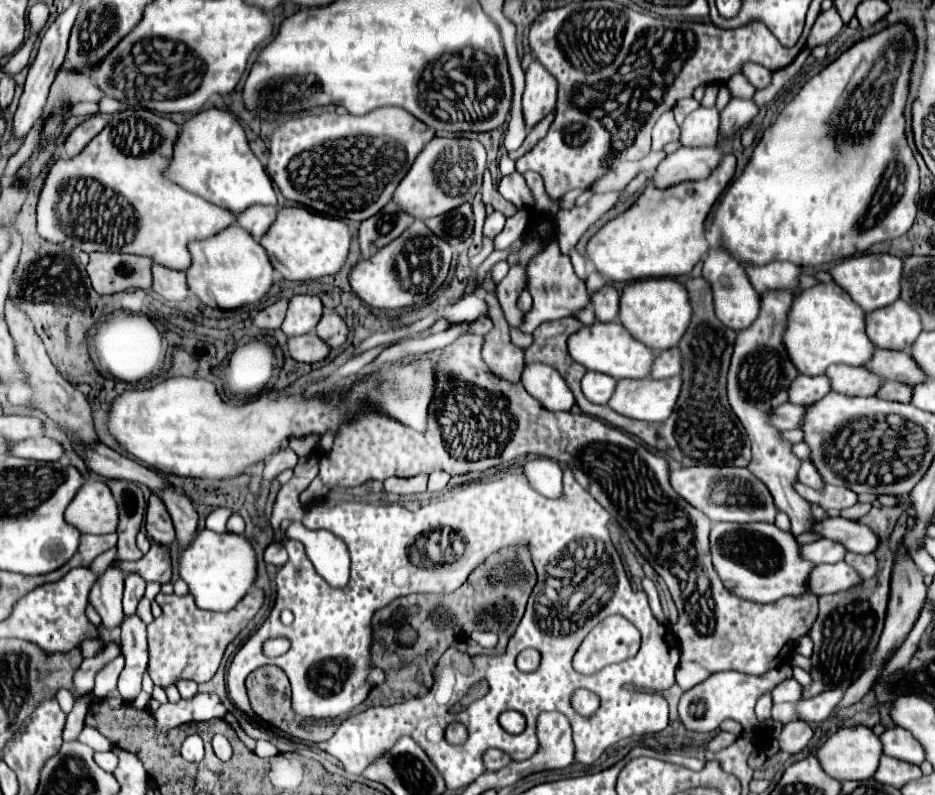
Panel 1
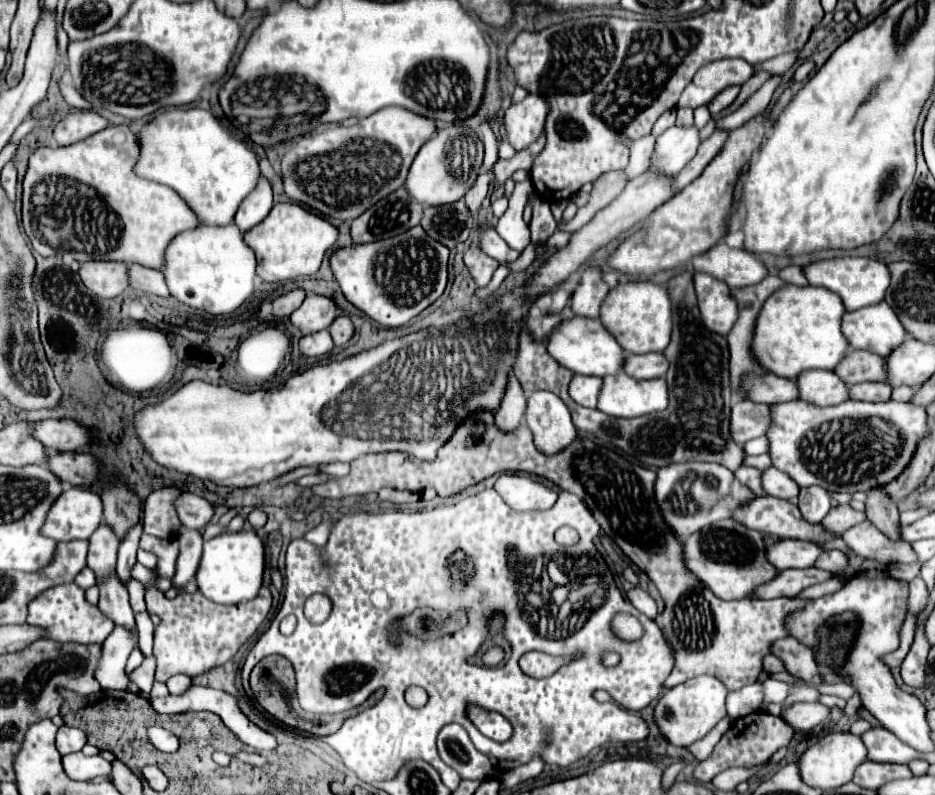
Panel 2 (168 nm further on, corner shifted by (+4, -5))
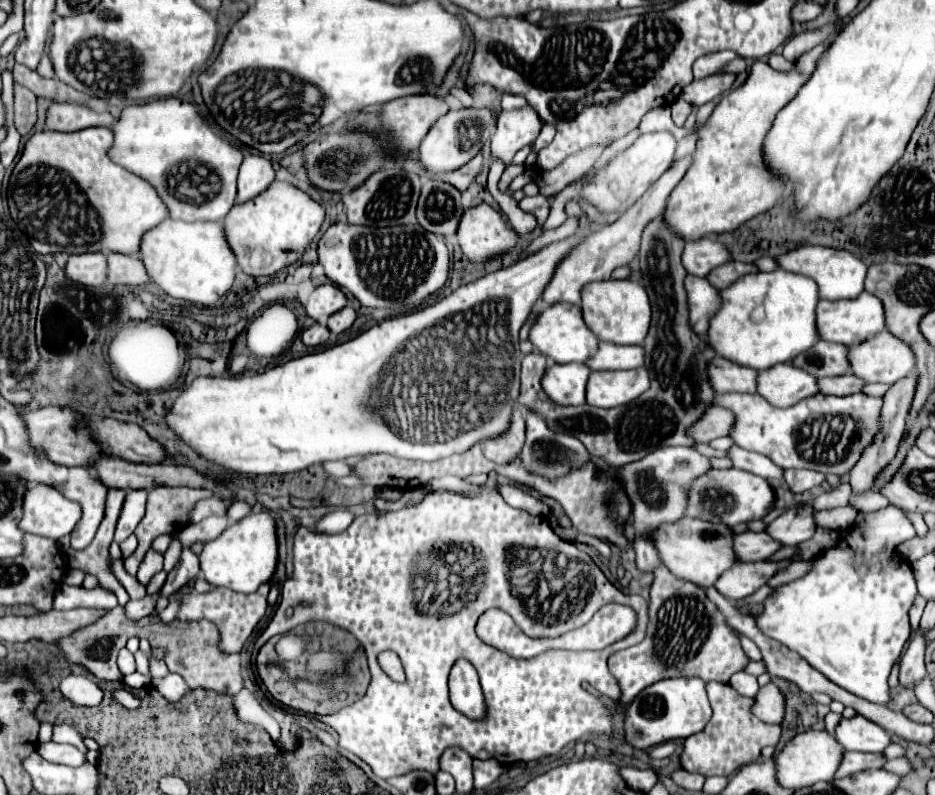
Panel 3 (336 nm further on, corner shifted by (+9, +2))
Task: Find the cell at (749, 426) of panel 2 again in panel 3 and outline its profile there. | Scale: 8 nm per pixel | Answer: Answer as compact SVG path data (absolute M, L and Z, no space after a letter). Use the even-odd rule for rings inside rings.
M714 405L712 411L708 411L708 415L700 419L700 423L696 423L696 439L700 439L700 443L710 443L716 437L730 435L734 423L736 415L730 409Z

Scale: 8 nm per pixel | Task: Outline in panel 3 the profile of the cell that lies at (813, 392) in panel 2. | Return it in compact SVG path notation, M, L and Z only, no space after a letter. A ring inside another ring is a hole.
M780 363L778 367L770 367L766 371L760 371L760 391L758 393L762 393L776 407L792 407L798 401L820 393L820 389L818 389L818 379L814 375L810 375L808 371L794 367L792 363Z

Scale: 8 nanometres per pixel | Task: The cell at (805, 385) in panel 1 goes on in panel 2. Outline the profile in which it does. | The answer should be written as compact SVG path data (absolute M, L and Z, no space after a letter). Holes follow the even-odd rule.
M767 374L765 378L745 378L745 392L749 394L747 400L761 404L789 402L799 398L795 382L775 374Z

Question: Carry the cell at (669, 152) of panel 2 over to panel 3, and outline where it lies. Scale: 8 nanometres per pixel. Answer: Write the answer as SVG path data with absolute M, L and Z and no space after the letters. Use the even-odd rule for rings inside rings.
M668 131L638 137L620 157L616 157L608 167L604 167L594 175L594 179L582 189L580 197L586 203L598 207L600 211L618 211L618 213L626 211L672 165L676 145L678 145L676 137Z

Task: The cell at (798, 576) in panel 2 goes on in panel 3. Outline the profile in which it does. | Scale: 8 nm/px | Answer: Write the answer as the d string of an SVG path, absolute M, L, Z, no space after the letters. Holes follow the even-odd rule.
M790 559L760 561L760 563L736 563L736 567L732 567L732 571L726 571L716 581L716 589L724 597L728 597L732 601L740 601L740 599L752 595L754 591L758 591L762 585L766 585L770 577L774 577L778 571L786 569L790 563L792 563Z

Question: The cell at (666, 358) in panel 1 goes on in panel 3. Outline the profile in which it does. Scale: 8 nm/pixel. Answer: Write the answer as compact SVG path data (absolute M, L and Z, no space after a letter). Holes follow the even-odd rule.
M600 343L600 351L588 359L588 367L594 371L602 369L638 369L644 365L644 347L638 345L616 345Z

